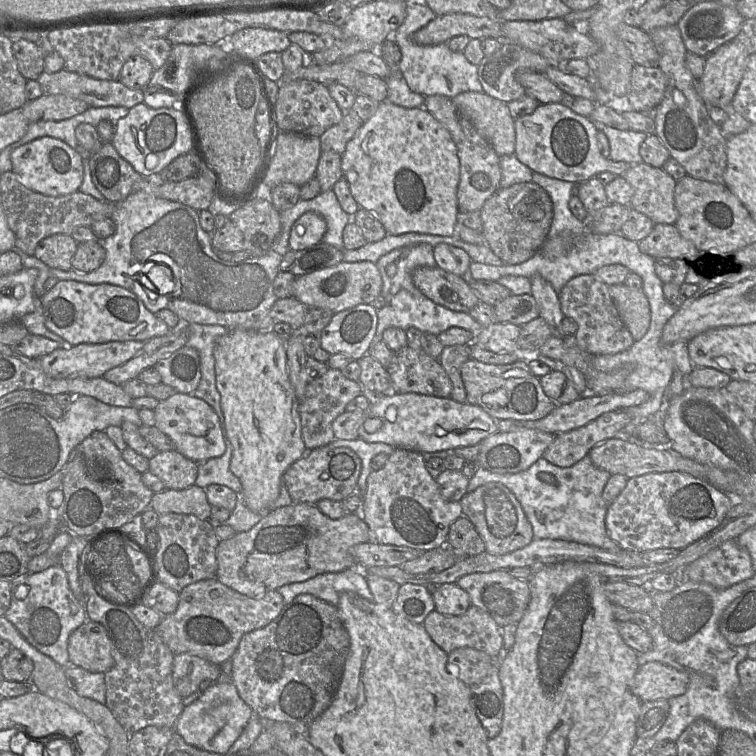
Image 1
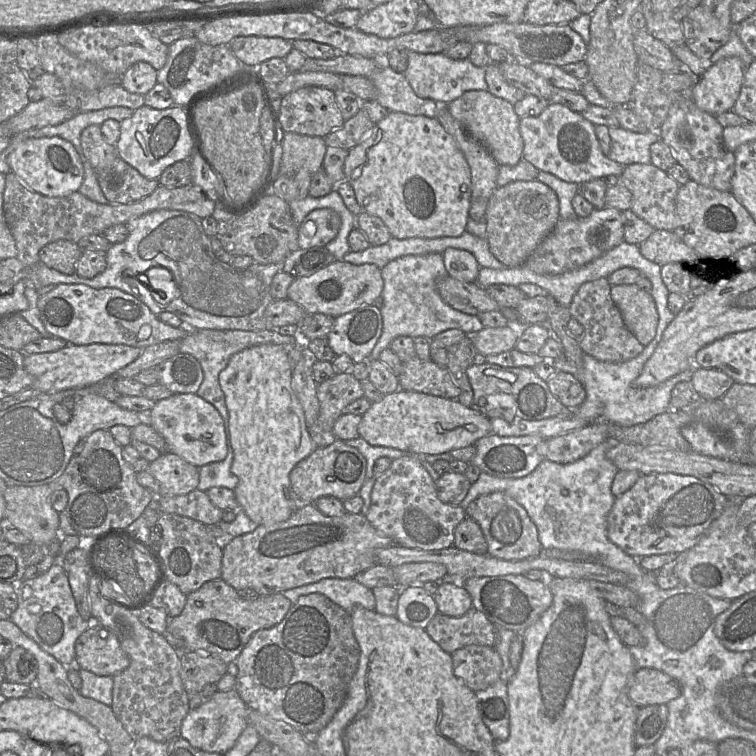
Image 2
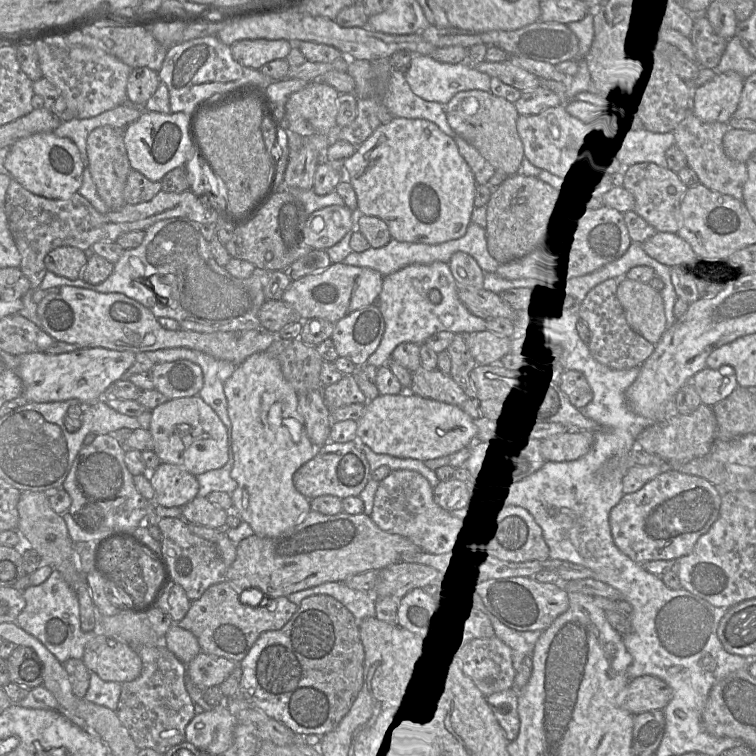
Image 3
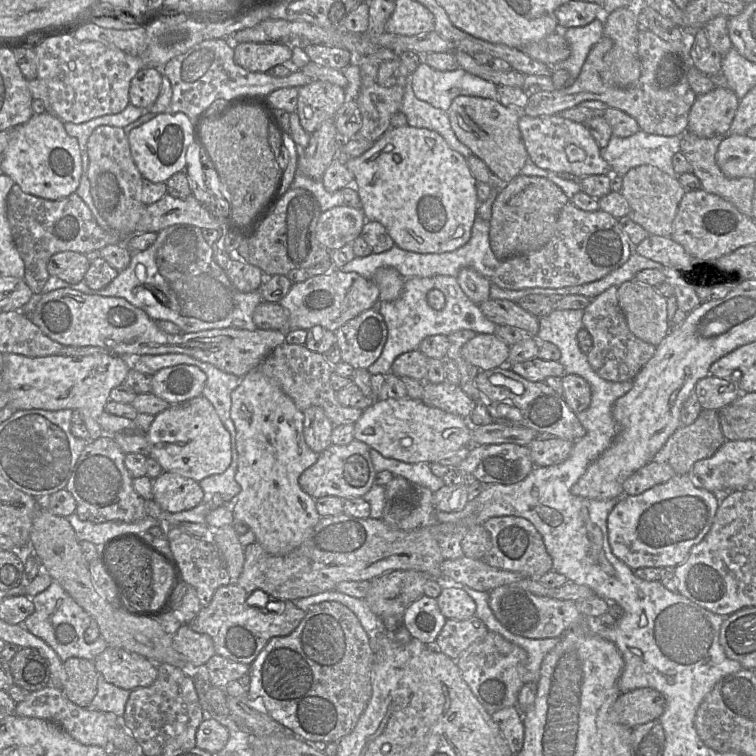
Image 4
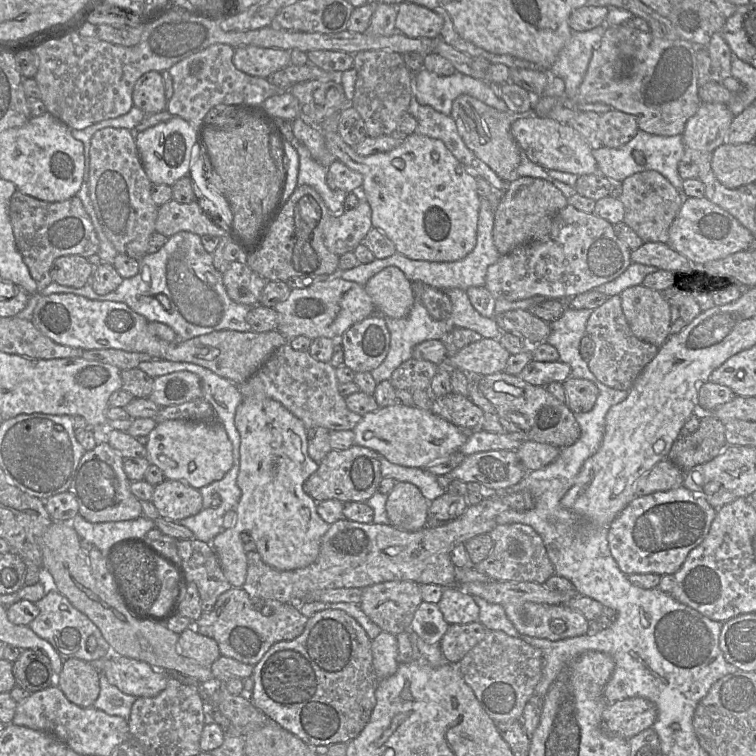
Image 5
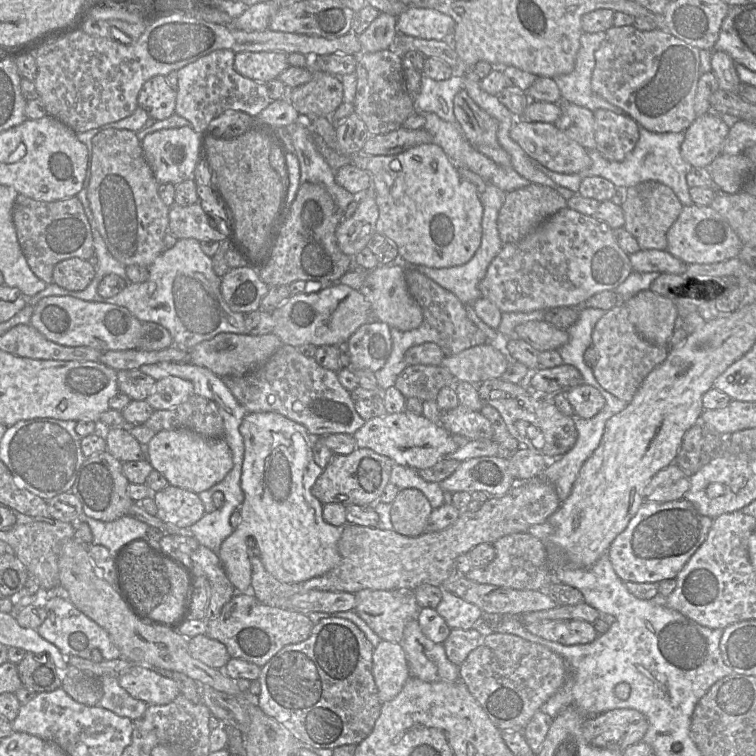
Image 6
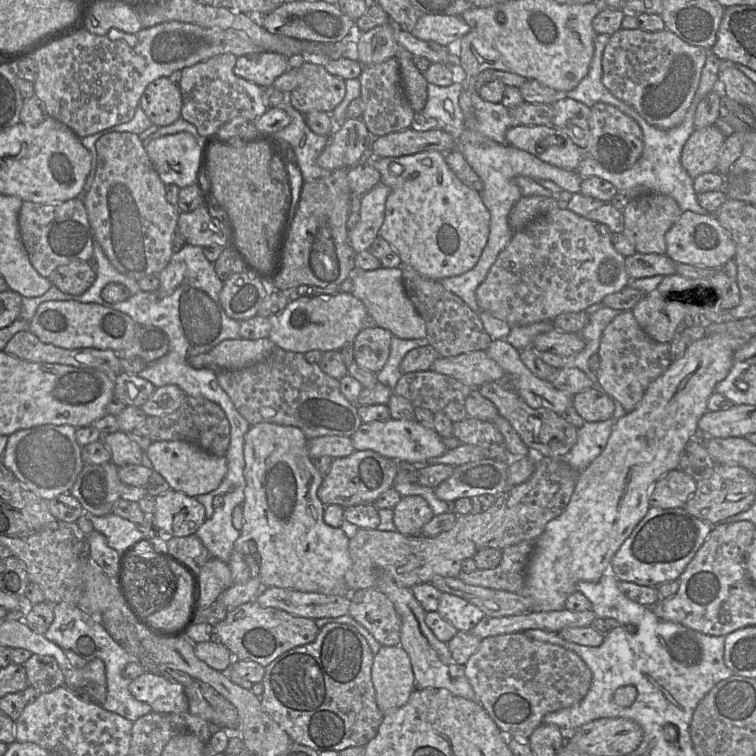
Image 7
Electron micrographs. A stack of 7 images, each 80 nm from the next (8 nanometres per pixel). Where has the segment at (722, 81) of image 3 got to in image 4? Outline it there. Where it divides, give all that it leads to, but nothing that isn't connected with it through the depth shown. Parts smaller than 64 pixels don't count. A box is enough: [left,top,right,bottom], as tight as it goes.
[687,87,739,138]

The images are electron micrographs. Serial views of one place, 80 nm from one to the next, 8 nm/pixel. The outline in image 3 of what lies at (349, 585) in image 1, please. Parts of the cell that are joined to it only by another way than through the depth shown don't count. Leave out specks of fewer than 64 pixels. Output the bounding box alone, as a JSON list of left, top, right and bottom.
[287,582,376,623]

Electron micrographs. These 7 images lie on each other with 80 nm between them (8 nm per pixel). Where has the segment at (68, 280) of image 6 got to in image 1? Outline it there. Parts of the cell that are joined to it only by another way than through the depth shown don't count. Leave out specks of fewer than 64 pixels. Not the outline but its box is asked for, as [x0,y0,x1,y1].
[34,234,78,271]

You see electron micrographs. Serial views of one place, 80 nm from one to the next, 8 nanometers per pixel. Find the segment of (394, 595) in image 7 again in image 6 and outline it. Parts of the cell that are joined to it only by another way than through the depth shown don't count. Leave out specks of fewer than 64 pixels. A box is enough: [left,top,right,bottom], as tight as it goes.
[401,619,459,682]

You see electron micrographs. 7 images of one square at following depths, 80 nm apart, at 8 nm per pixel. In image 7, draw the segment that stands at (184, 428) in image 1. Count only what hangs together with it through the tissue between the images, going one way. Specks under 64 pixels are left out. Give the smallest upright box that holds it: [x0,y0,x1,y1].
[146,441,227,497]

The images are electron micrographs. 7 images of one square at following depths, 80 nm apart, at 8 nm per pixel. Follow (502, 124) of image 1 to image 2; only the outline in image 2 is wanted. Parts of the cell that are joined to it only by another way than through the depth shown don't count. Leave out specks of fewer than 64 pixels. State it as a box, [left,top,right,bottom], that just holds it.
[446,90,523,166]

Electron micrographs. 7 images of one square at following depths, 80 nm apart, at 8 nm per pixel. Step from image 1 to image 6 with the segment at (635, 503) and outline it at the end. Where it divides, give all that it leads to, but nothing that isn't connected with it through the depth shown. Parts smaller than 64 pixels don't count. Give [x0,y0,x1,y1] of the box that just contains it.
[608,497,713,583]

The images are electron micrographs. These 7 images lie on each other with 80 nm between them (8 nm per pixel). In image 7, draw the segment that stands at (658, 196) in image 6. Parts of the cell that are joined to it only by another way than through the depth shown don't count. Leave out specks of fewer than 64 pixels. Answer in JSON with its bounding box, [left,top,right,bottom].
[623,192,682,254]

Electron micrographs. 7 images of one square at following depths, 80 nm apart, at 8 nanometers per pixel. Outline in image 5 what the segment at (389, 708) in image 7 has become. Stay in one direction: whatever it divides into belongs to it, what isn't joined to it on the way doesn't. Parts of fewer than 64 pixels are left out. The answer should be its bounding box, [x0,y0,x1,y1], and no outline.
[372,631,398,680]

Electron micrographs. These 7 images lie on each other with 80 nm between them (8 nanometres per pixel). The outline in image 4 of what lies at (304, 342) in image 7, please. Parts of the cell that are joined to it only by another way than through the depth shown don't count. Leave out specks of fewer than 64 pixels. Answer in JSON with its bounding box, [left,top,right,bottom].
[279,268,379,332]

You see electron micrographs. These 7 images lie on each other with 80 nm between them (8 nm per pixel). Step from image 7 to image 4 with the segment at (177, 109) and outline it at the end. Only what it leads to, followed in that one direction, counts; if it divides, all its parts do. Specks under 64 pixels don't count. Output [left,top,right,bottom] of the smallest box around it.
[129,68,162,109]

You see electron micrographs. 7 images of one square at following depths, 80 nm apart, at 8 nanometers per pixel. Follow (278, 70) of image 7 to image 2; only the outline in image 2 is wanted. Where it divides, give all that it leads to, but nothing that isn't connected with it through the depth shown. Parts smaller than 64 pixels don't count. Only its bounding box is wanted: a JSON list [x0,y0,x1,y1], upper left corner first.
[229,36,292,68]

